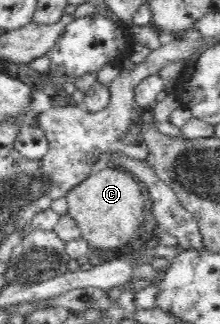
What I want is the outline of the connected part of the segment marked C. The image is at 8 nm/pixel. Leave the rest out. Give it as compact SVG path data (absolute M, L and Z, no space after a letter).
M107 167L96 169L83 183L67 192L68 215L77 221L82 238L101 251L115 250L136 236L145 220L145 198L133 174Z

